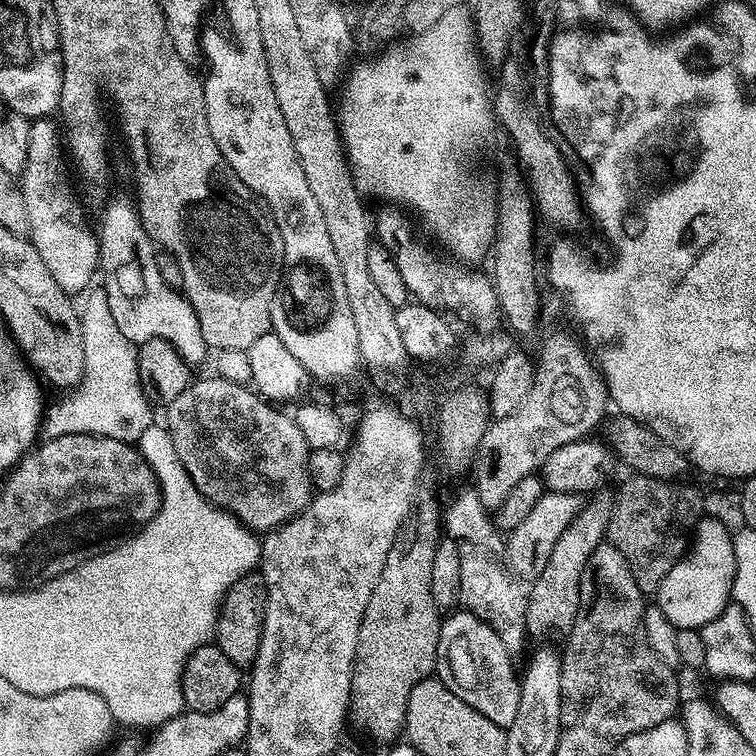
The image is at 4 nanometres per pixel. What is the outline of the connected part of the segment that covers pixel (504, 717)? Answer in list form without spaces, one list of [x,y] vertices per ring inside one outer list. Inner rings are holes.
[[[456,610],[441,619],[435,675],[450,691],[458,694],[466,706],[474,706],[478,714],[490,718],[490,722],[505,730],[518,715],[520,701],[521,677],[512,660],[513,653],[502,646],[498,634],[494,634],[488,623],[474,613]]]

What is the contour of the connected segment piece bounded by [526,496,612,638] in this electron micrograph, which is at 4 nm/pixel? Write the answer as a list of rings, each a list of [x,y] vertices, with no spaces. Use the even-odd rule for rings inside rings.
[[[600,496],[581,507],[580,513],[562,530],[562,538],[554,542],[554,550],[550,550],[550,558],[546,561],[542,574],[531,581],[527,589],[528,609],[526,610],[526,626],[529,637],[548,636],[551,632],[567,633],[572,627],[578,610],[578,594],[580,579],[584,573],[590,554],[605,539],[612,512],[612,500]]]

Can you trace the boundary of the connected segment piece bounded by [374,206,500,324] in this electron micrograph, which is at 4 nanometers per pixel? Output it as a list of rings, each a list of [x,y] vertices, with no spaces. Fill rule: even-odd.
[[[399,207],[381,208],[384,209],[374,216],[375,239],[396,259],[396,265],[402,274],[402,282],[406,282],[408,295],[415,303],[443,310],[453,317],[461,316],[472,324],[488,324],[495,316],[497,318],[500,312],[499,300],[495,296],[495,286],[485,273],[483,276],[482,273],[476,272],[480,270],[463,266],[452,258],[448,258],[448,261],[438,260],[435,254],[412,233],[412,224],[403,216],[405,213]]]

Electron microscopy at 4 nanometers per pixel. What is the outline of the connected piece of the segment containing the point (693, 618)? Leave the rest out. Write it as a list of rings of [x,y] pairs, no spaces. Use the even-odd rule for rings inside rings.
[[[701,518],[692,529],[687,552],[678,563],[670,566],[670,574],[662,578],[654,593],[654,604],[674,622],[677,628],[706,626],[732,600],[734,582],[734,542],[732,532],[717,518]]]

